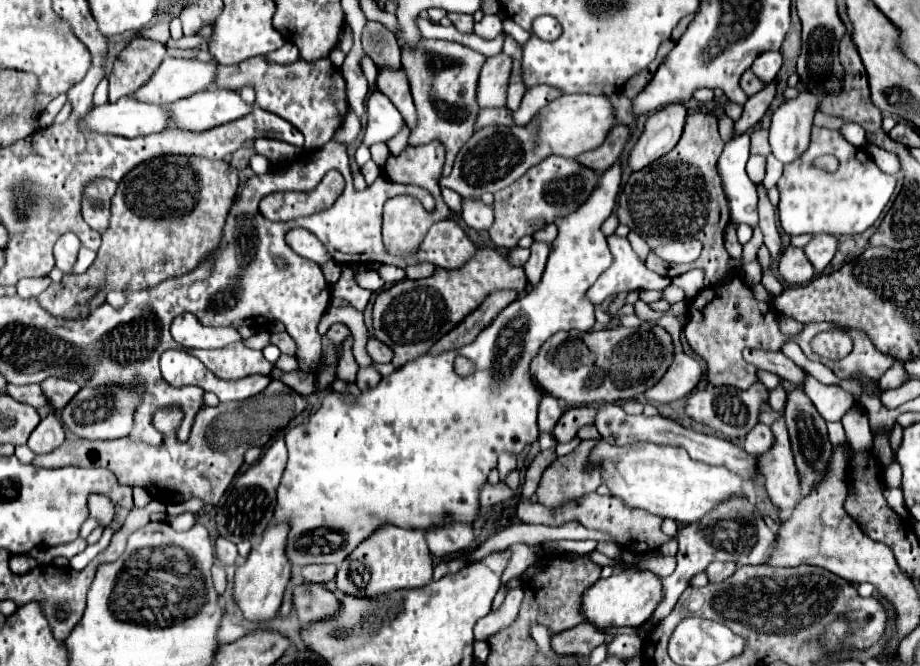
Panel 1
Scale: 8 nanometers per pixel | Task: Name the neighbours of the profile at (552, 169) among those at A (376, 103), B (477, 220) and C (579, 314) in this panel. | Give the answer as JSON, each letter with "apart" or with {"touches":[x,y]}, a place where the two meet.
{"A":"apart","B":{"touches":[493,219]},"C":{"touches":[583,203]}}

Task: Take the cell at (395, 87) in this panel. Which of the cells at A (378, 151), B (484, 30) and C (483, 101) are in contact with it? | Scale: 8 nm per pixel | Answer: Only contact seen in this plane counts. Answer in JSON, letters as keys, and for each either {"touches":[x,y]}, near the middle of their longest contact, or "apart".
{"A":"apart","B":"apart","C":"apart"}

